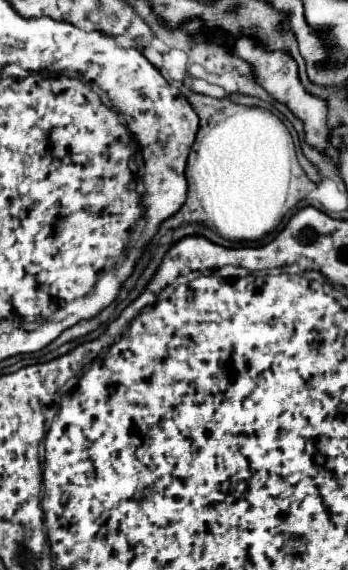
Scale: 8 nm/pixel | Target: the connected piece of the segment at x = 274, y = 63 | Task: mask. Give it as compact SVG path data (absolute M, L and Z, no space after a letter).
M244 36L236 40L234 52L238 52L238 56L242 56L244 60L254 60L254 68L258 72L258 82L262 84L262 88L266 92L270 92L270 96L274 96L278 102L286 104L294 112L294 116L298 116L304 122L306 142L308 144L322 144L322 138L328 136L328 128L326 128L328 106L326 106L326 102L322 98L314 98L304 90L304 86L298 80L294 60L284 52L266 52L262 48L258 48L256 40L244 38Z

